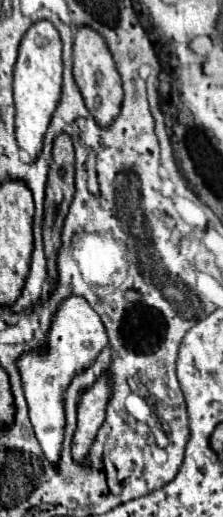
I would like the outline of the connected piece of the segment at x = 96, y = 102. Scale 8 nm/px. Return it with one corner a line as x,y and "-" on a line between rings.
91,26
75,28
73,76
77,80
77,86
85,98
89,112
95,116
95,120
101,126
107,126
119,114
121,100
123,100
123,86
121,86
121,76
115,68
113,56
109,54
109,48
105,46
105,38
101,38
101,34
97,34
97,30
93,30

